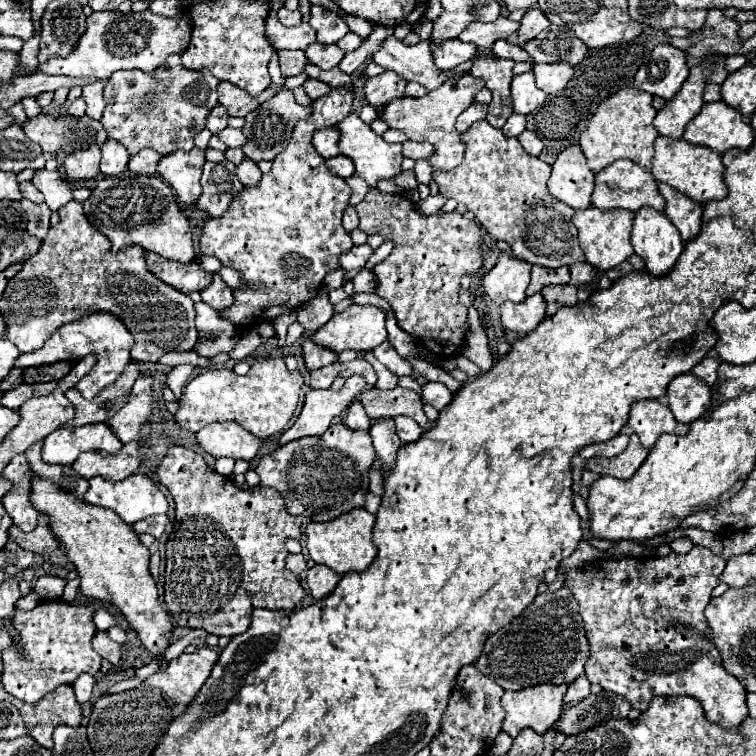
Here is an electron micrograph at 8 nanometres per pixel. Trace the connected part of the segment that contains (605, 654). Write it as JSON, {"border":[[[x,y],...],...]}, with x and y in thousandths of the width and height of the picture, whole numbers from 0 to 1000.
{"border":[[[915,724],[913,731],[886,731],[881,737],[825,737],[817,742],[799,742],[778,753],[762,750],[749,755],[749,776],[767,800],[767,813],[775,824],[775,843],[780,851],[780,869],[775,874],[775,893],[780,903],[796,906],[802,914],[823,919],[839,938],[854,940],[860,927],[873,919],[913,919],[921,922],[937,951],[968,964],[989,946],[987,914],[981,903],[955,882],[955,869],[942,848],[931,803],[939,795],[942,779],[952,771],[950,761],[960,742],[934,724]]]}

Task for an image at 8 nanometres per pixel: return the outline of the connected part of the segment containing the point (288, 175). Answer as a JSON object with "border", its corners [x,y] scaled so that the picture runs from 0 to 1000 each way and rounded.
{"border":[[[442,115],[434,126],[418,131],[413,139],[413,149],[405,157],[397,157],[386,173],[386,181],[381,187],[381,194],[362,208],[360,226],[347,231],[344,242],[339,247],[323,247],[317,255],[317,263],[307,266],[307,274],[302,276],[302,284],[291,290],[275,290],[267,303],[265,313],[265,332],[267,337],[280,337],[294,345],[294,351],[302,351],[307,356],[315,356],[325,369],[325,382],[310,385],[312,401],[291,414],[296,422],[307,425],[317,435],[328,435],[336,427],[344,427],[347,422],[368,419],[373,411],[392,409],[397,401],[418,393],[423,374],[431,361],[450,353],[447,340],[466,327],[463,311],[452,300],[452,282],[460,274],[463,263],[463,247],[455,237],[439,231],[431,224],[431,213],[418,205],[418,197],[410,192],[413,173],[442,168],[450,160],[455,160],[468,136],[468,118],[466,115]]]}

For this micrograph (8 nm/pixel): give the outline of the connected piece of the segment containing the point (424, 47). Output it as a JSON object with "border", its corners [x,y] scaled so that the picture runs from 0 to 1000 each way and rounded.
{"border":[[[513,49],[505,54],[503,67],[492,73],[495,83],[505,86],[508,91],[524,94],[534,107],[550,107],[561,112],[566,120],[585,112],[593,102],[582,97],[582,91],[571,83],[571,70],[566,67],[566,54],[553,60],[534,60],[524,49]]]}

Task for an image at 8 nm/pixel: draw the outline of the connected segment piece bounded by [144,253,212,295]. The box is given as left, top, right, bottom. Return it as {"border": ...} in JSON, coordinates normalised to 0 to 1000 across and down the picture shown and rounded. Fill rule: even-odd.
{"border":[[[190,335],[193,356],[217,372],[220,377],[251,390],[257,385],[270,385],[280,374],[280,361],[270,358],[262,345],[254,348],[230,348],[212,337]]]}

